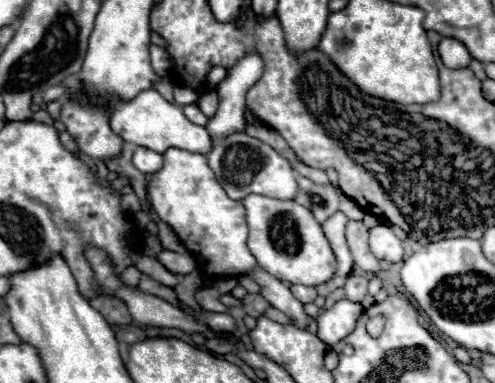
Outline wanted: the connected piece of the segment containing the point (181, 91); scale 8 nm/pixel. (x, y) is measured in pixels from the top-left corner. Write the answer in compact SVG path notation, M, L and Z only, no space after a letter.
M176 85L174 87L174 99L178 105L190 105L190 103L198 103L200 99L200 91L186 87L186 85Z

